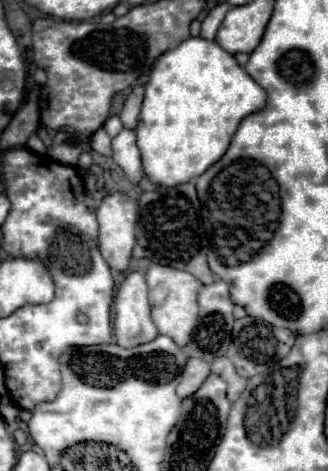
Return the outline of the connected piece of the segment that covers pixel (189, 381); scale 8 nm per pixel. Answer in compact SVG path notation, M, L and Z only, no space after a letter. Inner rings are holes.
M188 359L188 365L182 373L182 381L178 385L178 397L186 399L194 395L194 391L198 391L198 387L206 381L208 375L210 375L210 363L202 359Z

